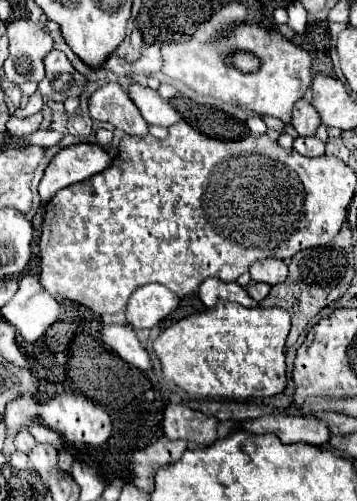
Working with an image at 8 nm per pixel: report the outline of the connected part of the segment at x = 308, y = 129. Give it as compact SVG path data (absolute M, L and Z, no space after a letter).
M302 98L296 102L296 108L292 110L290 126L298 132L298 136L314 136L320 126L320 116L316 116L316 110L312 108L312 104L308 104Z

